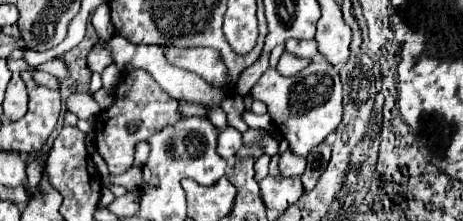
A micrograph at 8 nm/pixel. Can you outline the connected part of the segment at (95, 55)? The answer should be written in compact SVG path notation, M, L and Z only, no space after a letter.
M94 47L94 49L88 53L86 61L88 61L88 69L90 69L92 73L102 73L102 71L112 63L112 57L110 57L110 51L108 51L108 49L104 51L104 47Z

